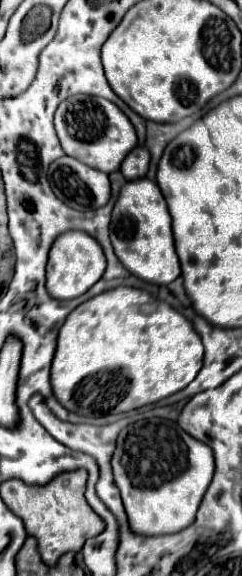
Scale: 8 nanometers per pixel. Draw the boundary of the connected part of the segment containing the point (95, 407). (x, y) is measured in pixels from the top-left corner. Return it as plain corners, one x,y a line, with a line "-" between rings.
118,286
80,304
58,332
58,346
52,360
52,390
58,402
82,416
122,414
146,404
154,404
186,388
202,368
204,344
190,320
166,302
156,300
144,290

